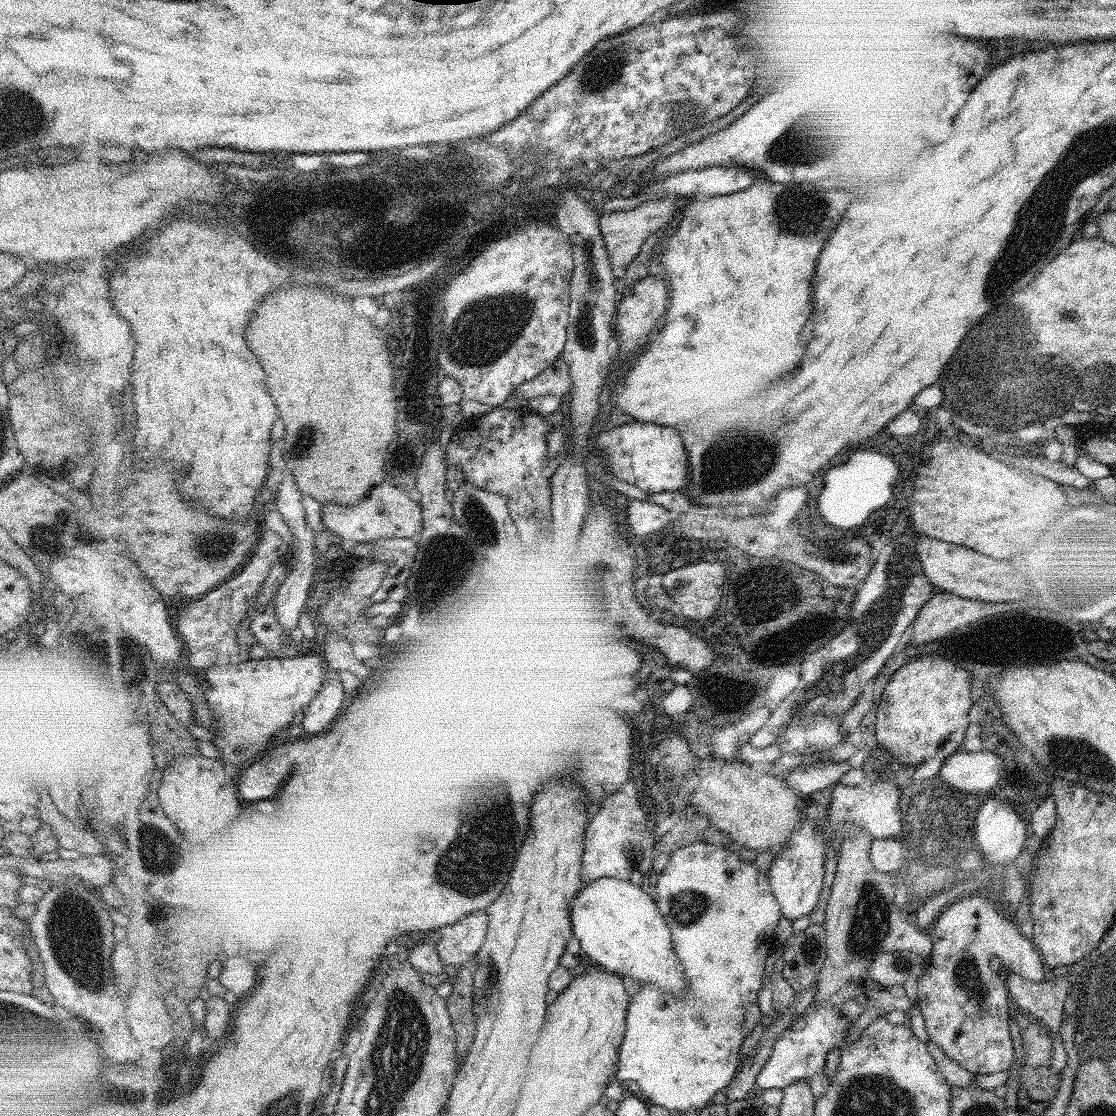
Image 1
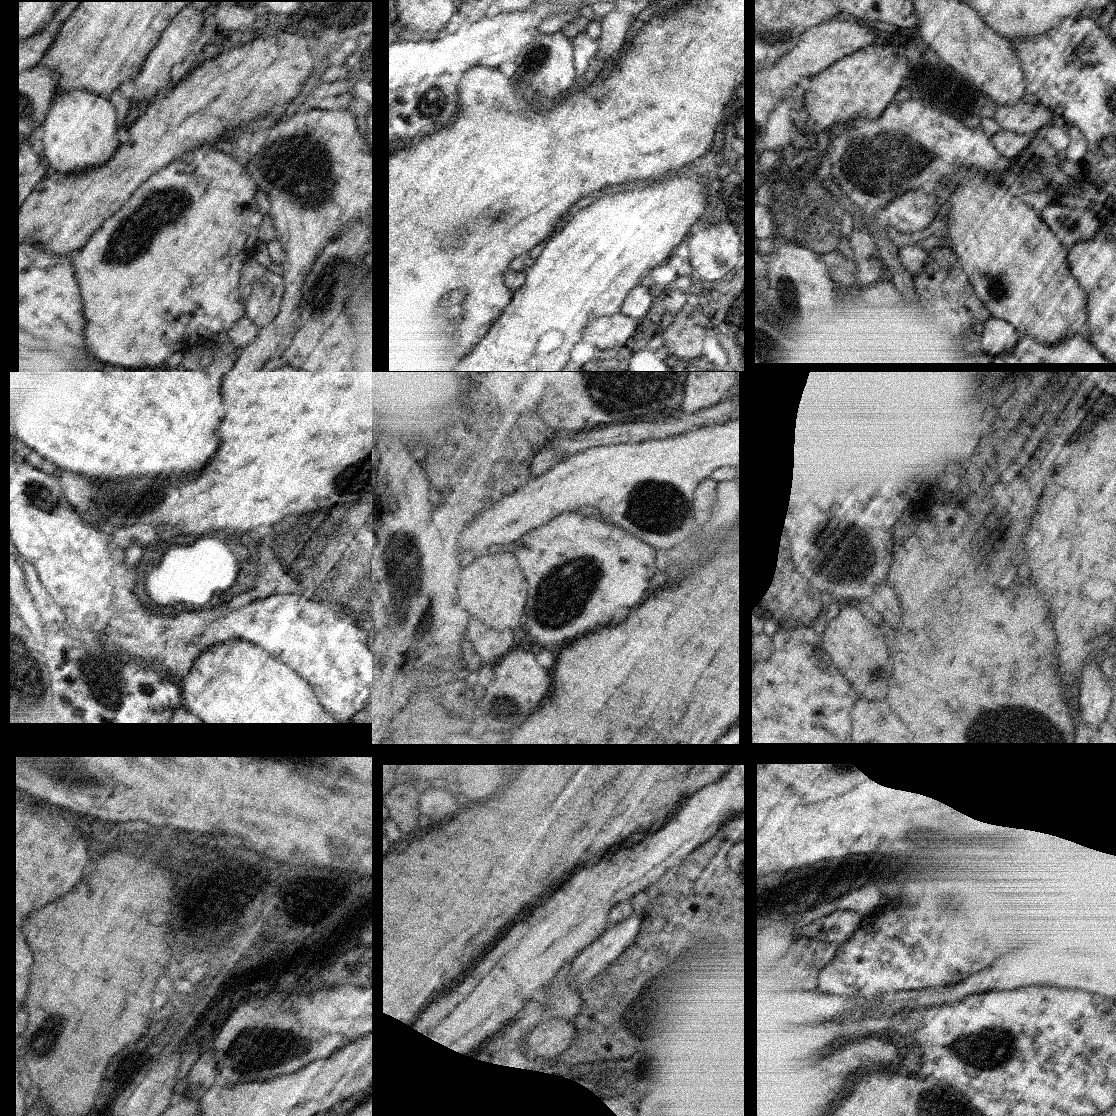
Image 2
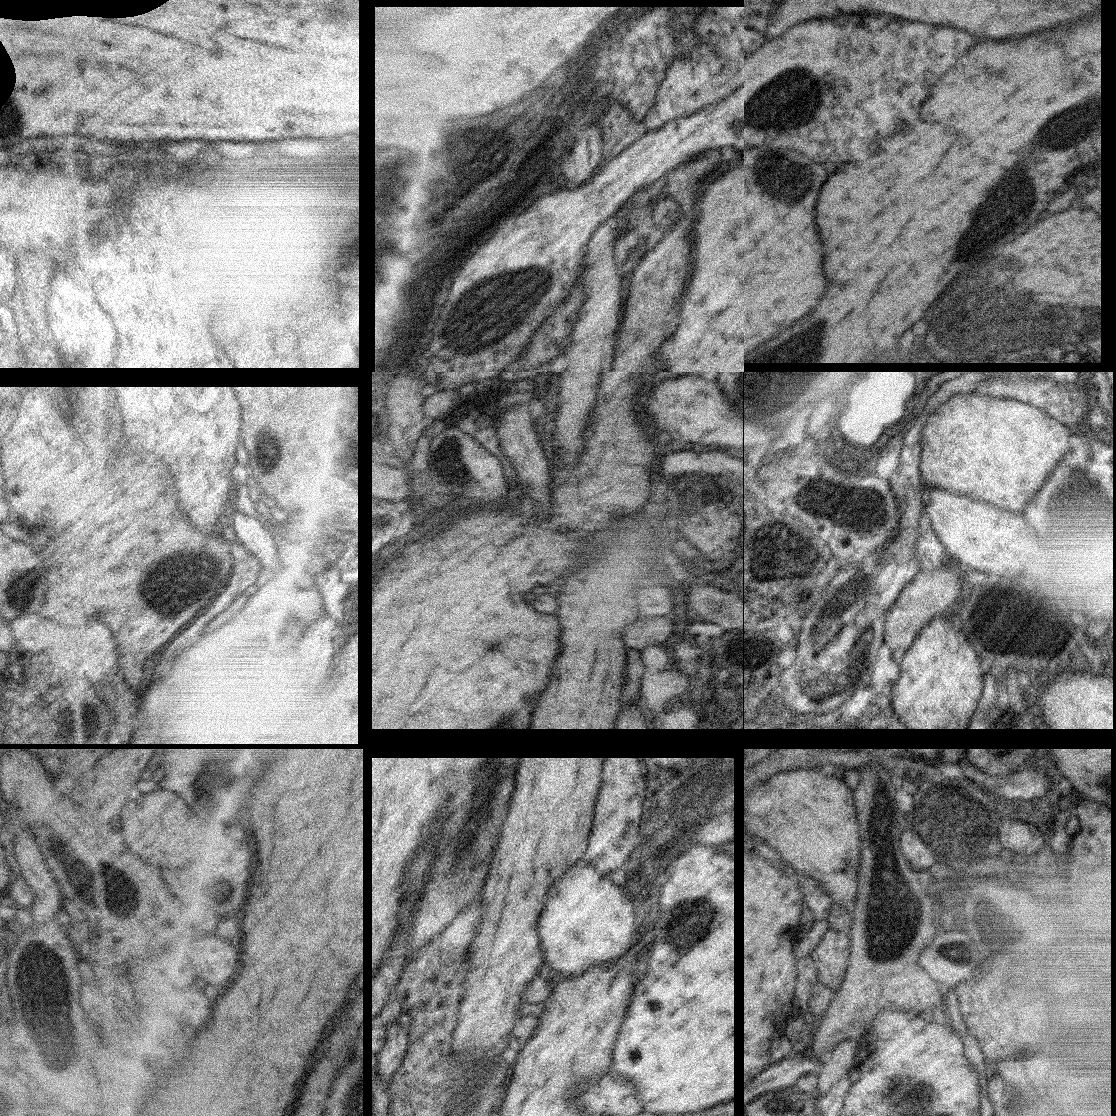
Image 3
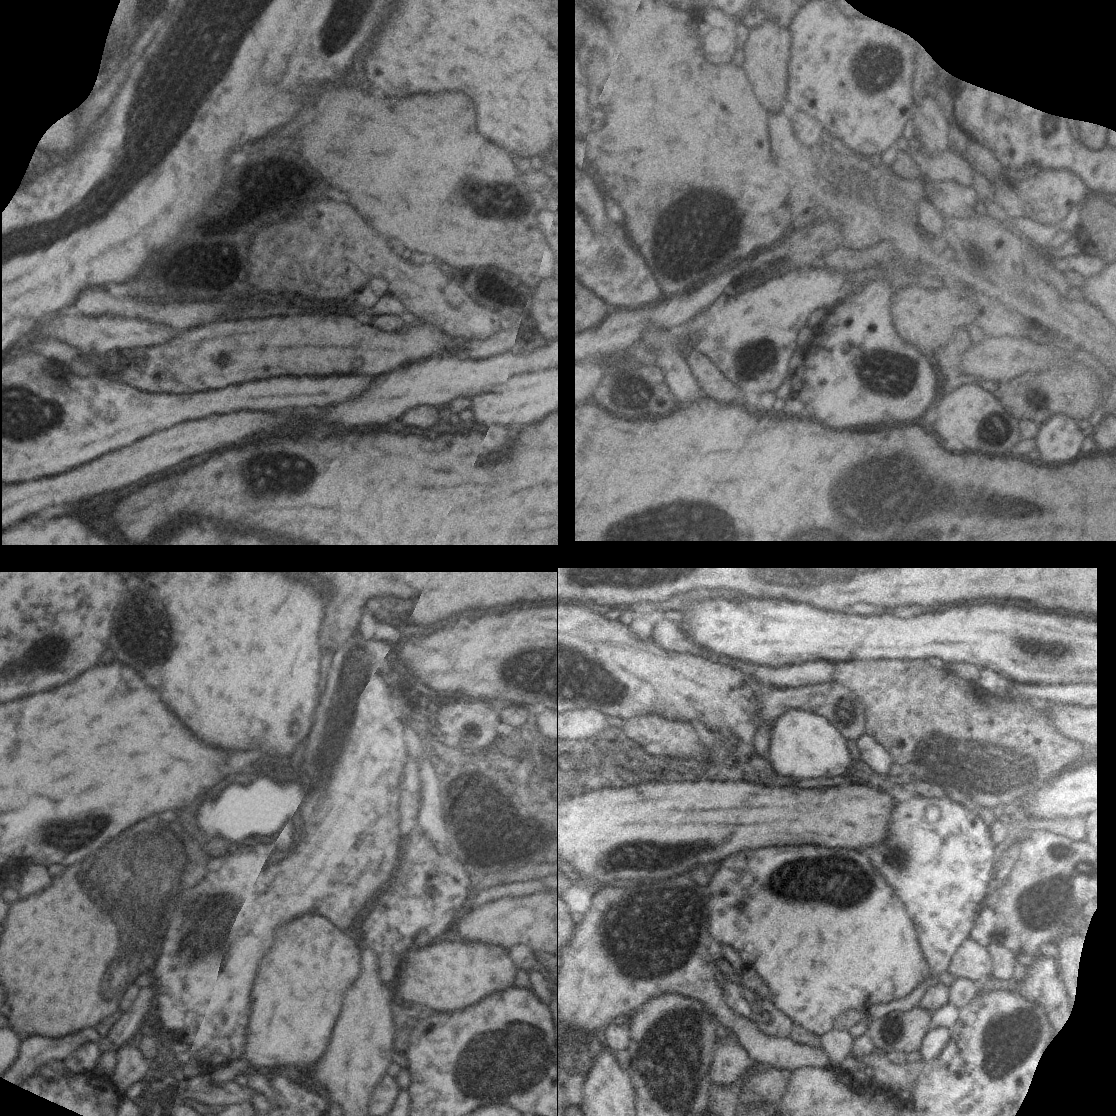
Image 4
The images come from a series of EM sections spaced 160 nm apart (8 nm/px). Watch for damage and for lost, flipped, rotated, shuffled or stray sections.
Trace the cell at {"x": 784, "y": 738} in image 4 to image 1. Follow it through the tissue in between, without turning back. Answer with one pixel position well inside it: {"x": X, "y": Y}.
{"x": 620, "y": 929}

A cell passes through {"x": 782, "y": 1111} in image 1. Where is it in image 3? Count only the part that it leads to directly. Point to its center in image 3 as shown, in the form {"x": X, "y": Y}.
{"x": 835, "y": 1086}

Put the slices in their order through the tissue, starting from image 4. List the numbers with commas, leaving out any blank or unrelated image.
4, 2, 3, 1

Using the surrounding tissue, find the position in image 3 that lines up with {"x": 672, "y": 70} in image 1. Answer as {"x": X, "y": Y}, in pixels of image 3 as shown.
{"x": 673, "y": 40}

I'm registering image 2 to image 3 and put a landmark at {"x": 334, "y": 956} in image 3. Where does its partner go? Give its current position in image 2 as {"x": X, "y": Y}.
{"x": 604, "y": 830}

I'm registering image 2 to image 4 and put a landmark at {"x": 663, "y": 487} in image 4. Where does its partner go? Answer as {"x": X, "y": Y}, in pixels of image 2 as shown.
{"x": 458, "y": 186}

